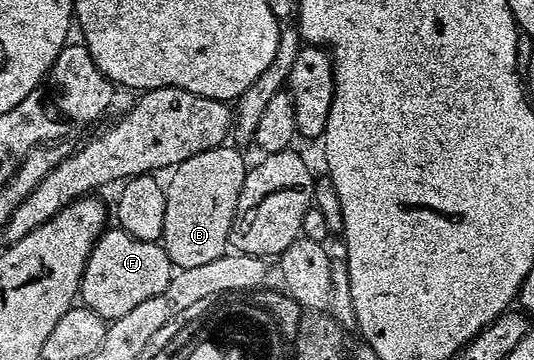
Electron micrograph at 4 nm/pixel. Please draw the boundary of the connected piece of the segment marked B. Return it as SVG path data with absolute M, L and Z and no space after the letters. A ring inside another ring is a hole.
M221 145L214 149L206 149L186 161L182 161L171 172L172 180L166 183L166 225L162 246L170 257L173 268L185 271L198 269L198 265L207 265L210 261L218 261L229 250L232 229L236 221L238 197L242 193L242 185L248 176L249 164L235 151L235 146Z

